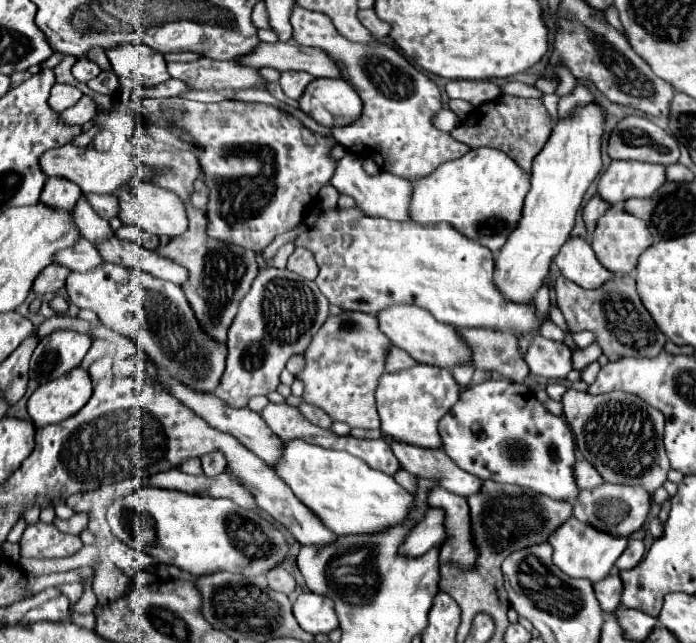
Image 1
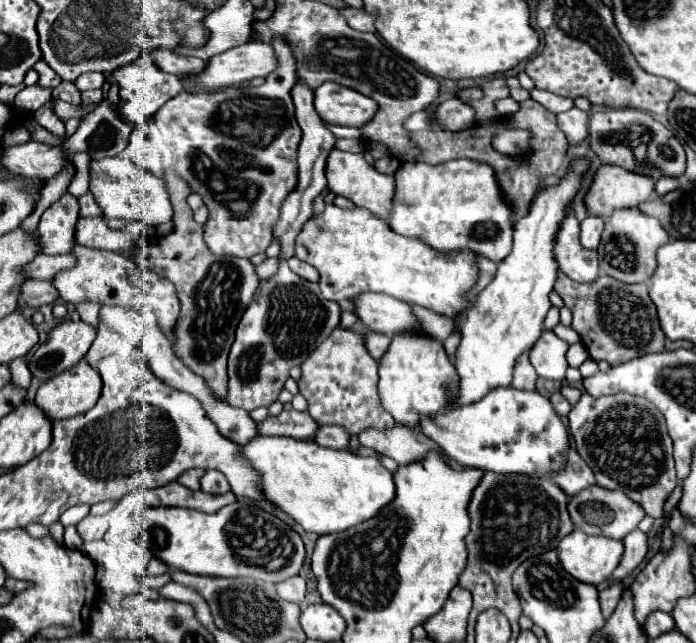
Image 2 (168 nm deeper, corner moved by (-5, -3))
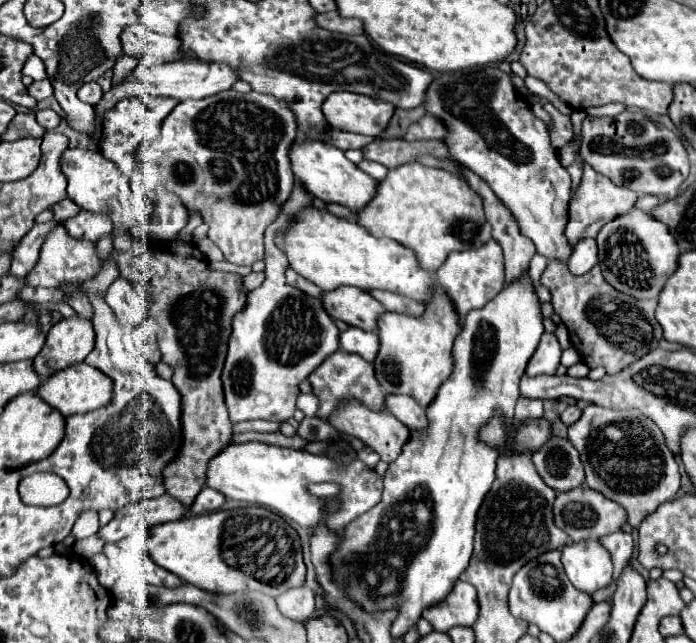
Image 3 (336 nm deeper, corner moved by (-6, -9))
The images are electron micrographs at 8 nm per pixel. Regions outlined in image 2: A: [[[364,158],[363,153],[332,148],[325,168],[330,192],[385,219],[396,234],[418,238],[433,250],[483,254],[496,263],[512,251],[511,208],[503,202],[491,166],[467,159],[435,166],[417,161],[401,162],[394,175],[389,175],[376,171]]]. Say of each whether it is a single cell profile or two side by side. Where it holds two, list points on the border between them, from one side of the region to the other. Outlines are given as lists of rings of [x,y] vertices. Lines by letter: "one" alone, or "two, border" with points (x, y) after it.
A: two, border (393, 175), (394, 190), (390, 197), (390, 209), (386, 219)

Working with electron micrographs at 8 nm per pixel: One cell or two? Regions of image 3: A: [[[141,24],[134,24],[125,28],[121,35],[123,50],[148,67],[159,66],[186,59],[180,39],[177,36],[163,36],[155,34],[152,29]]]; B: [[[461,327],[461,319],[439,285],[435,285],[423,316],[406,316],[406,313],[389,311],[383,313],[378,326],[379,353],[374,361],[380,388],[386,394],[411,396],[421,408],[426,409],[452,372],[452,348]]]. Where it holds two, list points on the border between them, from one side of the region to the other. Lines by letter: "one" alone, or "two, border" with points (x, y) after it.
A: one
B: one

